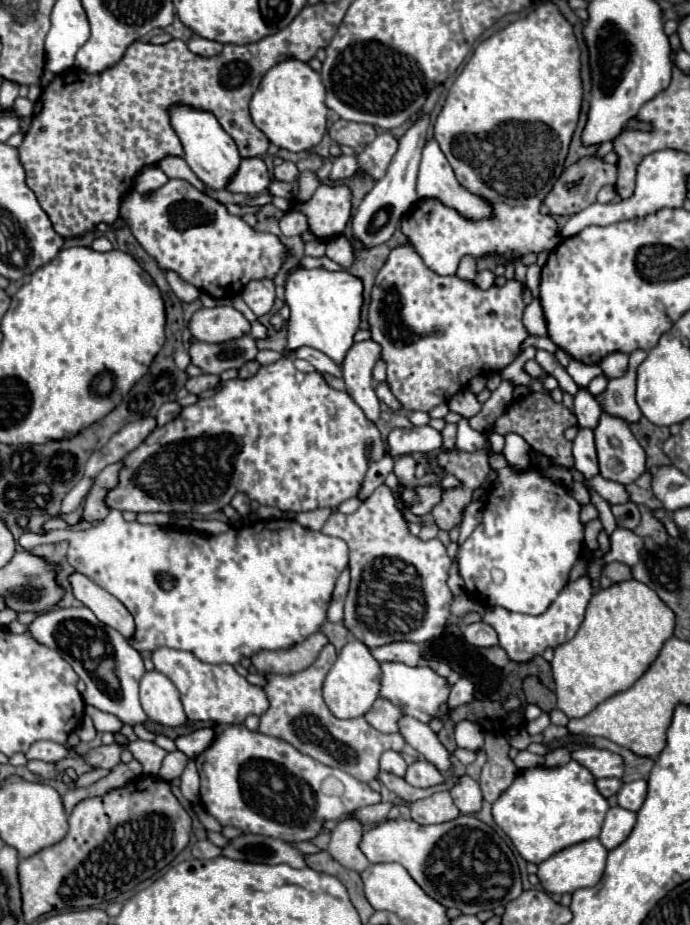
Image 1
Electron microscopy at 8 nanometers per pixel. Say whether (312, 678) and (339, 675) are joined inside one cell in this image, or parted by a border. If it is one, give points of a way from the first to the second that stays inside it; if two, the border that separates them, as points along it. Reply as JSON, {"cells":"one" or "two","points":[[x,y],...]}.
{"cells":"two","points":[[338,652],[337,660],[333,663],[323,683],[323,699],[331,713],[339,719],[351,720],[355,717],[364,716]]}

